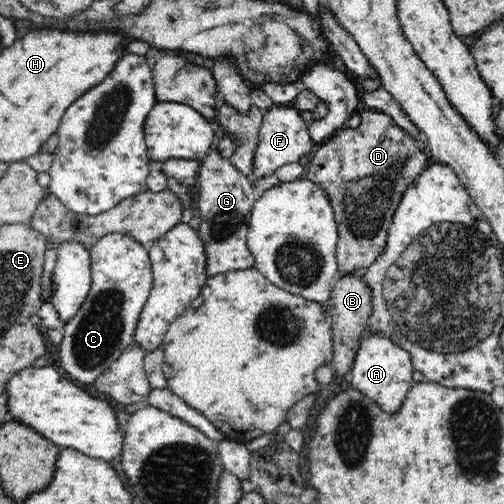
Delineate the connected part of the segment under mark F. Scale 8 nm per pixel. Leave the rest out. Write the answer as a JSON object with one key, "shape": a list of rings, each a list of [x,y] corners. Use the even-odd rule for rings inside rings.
{"shape":[[[276,104],[268,107],[263,113],[263,121],[258,134],[256,154],[254,154],[254,172],[252,180],[264,175],[272,175],[274,170],[284,164],[297,162],[306,153],[312,153],[314,146],[309,135],[309,125],[292,104]]]}

